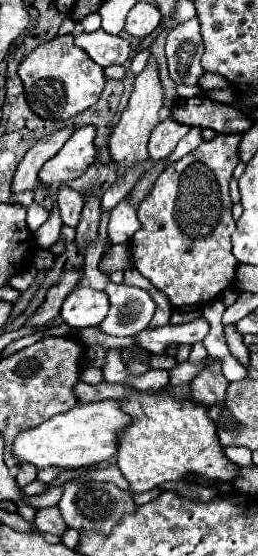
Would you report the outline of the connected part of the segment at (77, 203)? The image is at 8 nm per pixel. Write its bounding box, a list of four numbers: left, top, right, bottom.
[59,186,85,226]

